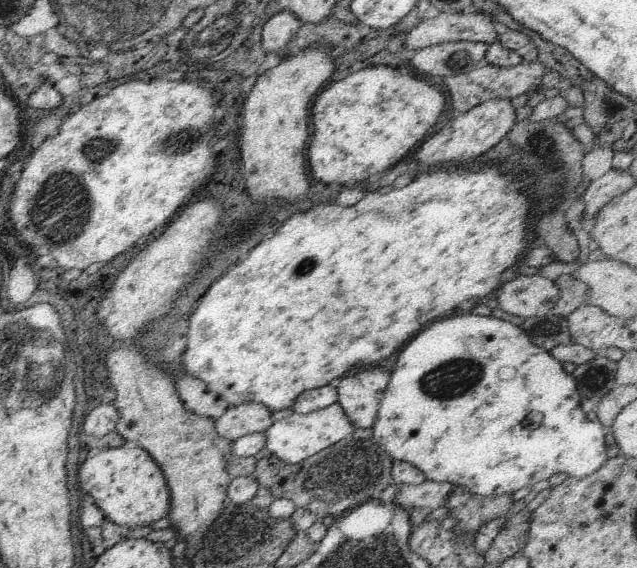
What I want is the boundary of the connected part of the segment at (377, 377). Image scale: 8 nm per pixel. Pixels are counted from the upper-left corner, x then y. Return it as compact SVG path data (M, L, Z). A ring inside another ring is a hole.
M374 367L358 375L348 375L340 381L336 391L336 402L344 409L344 415L354 427L368 429L376 423L380 401L386 391L390 373Z

